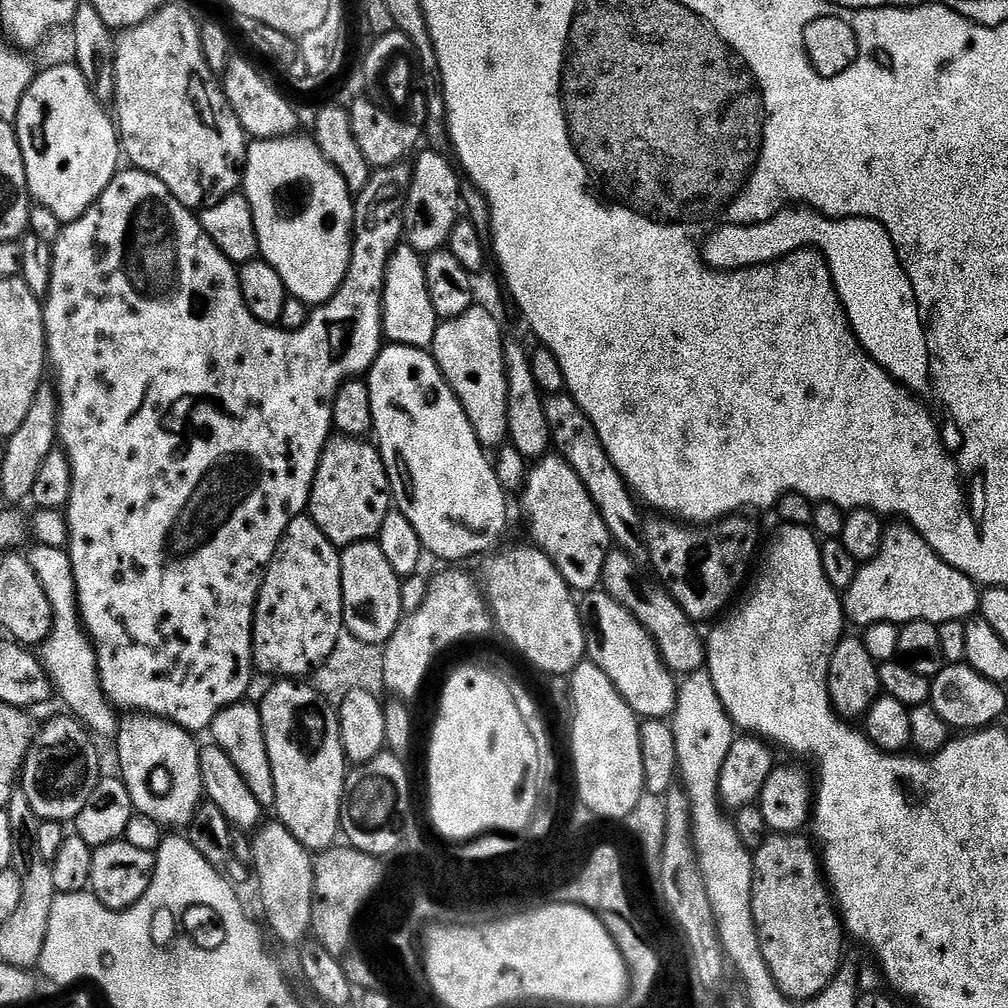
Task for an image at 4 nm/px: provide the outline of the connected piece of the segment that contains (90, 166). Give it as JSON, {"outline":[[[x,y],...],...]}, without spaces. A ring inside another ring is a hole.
{"outline":[[[75,63],[56,64],[33,79],[32,85],[20,100],[20,109],[14,121],[16,137],[26,166],[29,197],[39,207],[50,210],[61,225],[74,222],[94,206],[96,199],[110,186],[122,164],[122,149],[115,119],[105,105],[90,90],[82,70]]]}

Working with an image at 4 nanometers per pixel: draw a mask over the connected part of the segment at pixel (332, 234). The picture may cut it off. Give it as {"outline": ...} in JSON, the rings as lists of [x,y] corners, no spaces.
{"outline":[[[300,135],[279,136],[277,140],[252,140],[248,145],[248,158],[244,162],[242,191],[254,216],[254,230],[258,234],[260,256],[270,266],[274,266],[274,270],[278,270],[282,282],[295,299],[302,300],[309,306],[319,306],[327,303],[332,295],[340,289],[340,284],[348,273],[350,258],[352,257],[352,221],[356,218],[356,210],[354,207],[354,194],[348,189],[346,182],[340,180],[338,173],[332,171],[332,167],[324,163],[322,150],[318,150],[316,141],[307,135],[304,135],[305,137]]]}

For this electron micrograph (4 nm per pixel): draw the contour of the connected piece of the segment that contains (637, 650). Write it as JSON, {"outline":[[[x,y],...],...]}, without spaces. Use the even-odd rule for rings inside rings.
{"outline":[[[603,590],[583,593],[578,605],[585,630],[587,659],[608,675],[637,717],[649,720],[671,717],[676,711],[678,680],[661,662],[656,643],[646,629]]]}

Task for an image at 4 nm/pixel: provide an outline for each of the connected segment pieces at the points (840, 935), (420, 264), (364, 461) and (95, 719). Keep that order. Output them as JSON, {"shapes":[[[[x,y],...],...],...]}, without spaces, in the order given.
{"shapes":[[[[800,834],[769,835],[752,857],[752,913],[762,958],[766,958],[766,966],[780,987],[780,993],[797,1002],[812,1000],[826,990],[826,986],[840,971],[840,955],[844,952],[846,941],[839,911],[822,875],[817,849],[802,837]]],[[[401,242],[390,254],[390,262],[386,266],[386,278],[384,279],[383,339],[393,344],[428,350],[434,342],[438,317],[434,310],[434,302],[430,302],[430,290],[426,290],[424,261],[425,257],[414,251],[407,242]]],[[[333,435],[325,444],[324,452],[320,456],[316,477],[312,483],[312,493],[306,509],[307,515],[311,516],[312,521],[318,526],[318,530],[322,530],[322,534],[329,542],[341,550],[352,544],[371,541],[378,536],[382,522],[384,522],[393,504],[386,466],[380,457],[380,449],[376,447],[375,443],[354,436]]],[[[36,544],[32,549],[27,549],[26,555],[34,574],[38,574],[38,582],[50,602],[52,611],[52,629],[38,648],[40,665],[52,680],[55,695],[66,704],[69,713],[79,720],[93,737],[101,736],[108,742],[115,741],[121,717],[102,690],[96,648],[80,622],[80,603],[74,582],[74,566],[67,551],[63,548]]]]}

